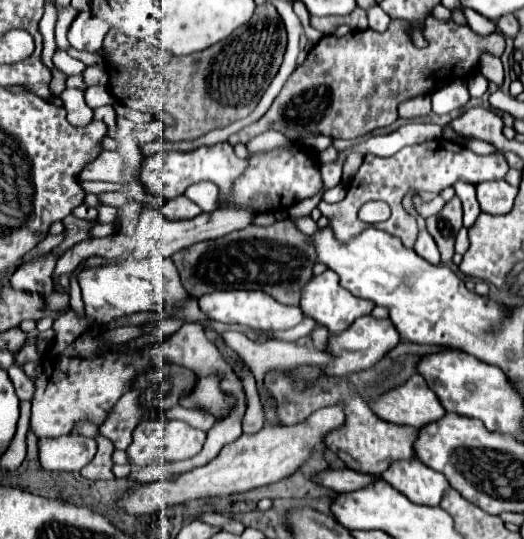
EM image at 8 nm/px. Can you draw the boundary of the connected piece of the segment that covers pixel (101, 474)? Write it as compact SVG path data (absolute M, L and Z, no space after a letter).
M97 436L97 444L99 450L93 458L93 462L89 466L85 466L85 470L81 470L81 476L87 480L113 480L113 462L111 462L111 454L113 454L113 444L111 440L107 440L105 436Z

